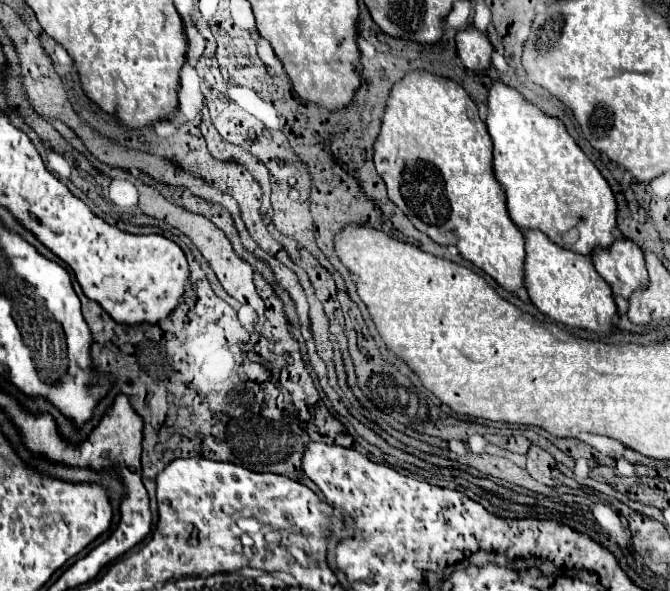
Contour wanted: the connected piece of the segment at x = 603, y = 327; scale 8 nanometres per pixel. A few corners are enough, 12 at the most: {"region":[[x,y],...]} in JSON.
{"region":[[526,229],[524,281],[550,319],[608,333],[592,259]]}

